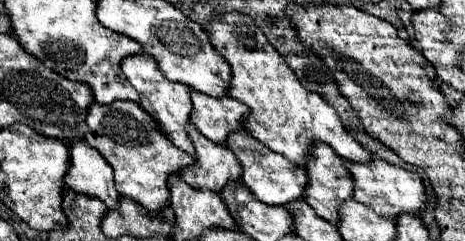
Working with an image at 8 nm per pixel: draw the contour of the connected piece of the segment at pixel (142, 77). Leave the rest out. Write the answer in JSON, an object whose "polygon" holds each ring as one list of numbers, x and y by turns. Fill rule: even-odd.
{"polygon":[[143,53,125,57,121,61,121,71,129,79,129,83,137,89,141,109,145,109,145,113,155,117,155,121,161,125,161,129,167,133,167,137,173,141,173,145,177,145,185,153,193,155,193,143,189,141,189,135,187,135,187,131,193,127,189,121,189,113,193,109,193,103,189,97,189,87,165,79,165,75,157,69,157,65,153,65,153,59]]}

